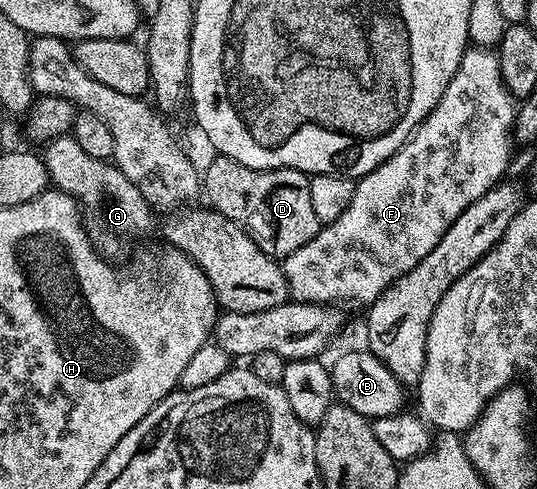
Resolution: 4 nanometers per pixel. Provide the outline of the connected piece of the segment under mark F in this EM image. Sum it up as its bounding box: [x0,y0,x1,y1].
[284,48,518,305]

